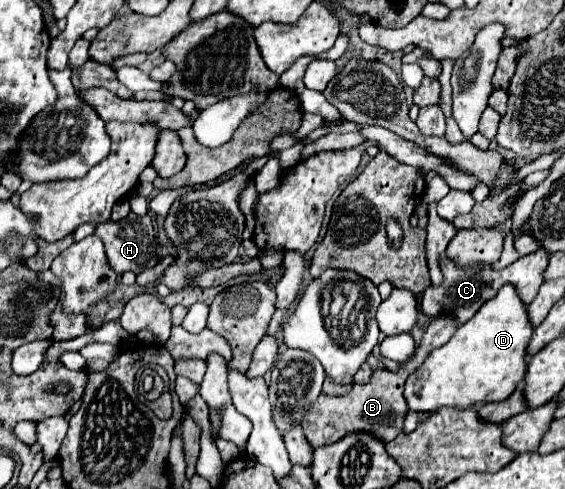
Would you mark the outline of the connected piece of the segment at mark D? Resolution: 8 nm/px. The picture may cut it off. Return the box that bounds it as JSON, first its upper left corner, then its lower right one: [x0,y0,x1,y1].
[404,285,532,413]

